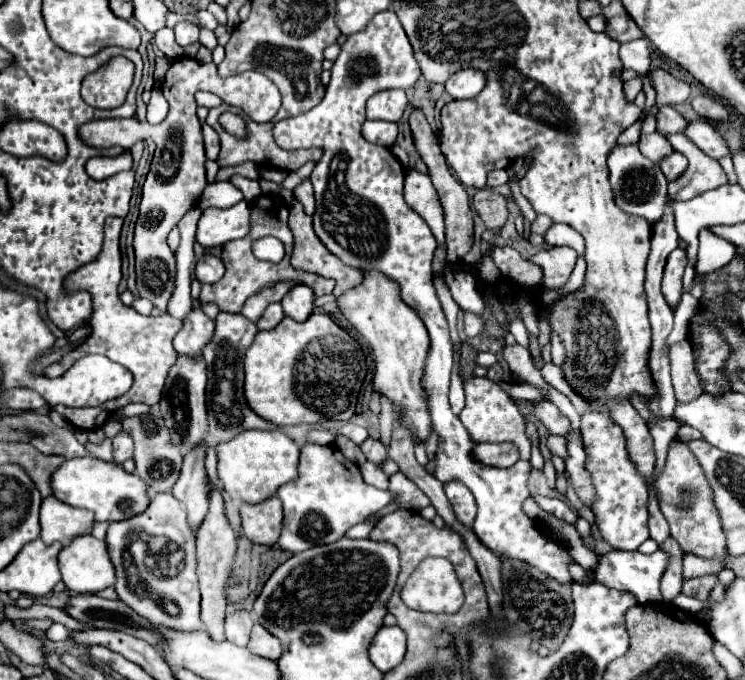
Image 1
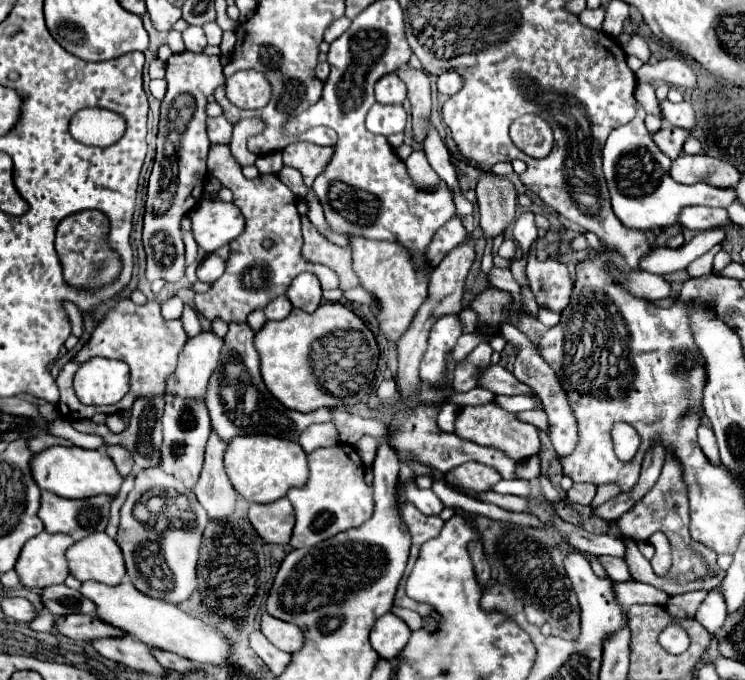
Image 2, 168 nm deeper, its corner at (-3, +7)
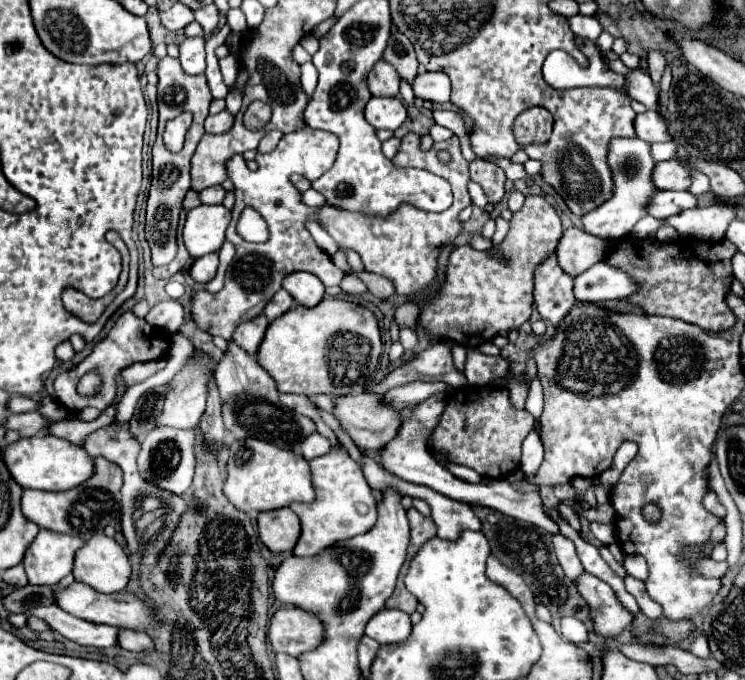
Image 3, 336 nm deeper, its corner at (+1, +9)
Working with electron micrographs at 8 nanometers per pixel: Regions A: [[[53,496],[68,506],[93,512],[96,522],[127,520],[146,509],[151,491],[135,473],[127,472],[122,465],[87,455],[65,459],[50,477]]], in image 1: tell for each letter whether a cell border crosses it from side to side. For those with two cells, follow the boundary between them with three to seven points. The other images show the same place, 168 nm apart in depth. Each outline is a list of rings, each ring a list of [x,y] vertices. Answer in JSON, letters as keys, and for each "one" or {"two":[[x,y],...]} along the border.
{"A":"one"}

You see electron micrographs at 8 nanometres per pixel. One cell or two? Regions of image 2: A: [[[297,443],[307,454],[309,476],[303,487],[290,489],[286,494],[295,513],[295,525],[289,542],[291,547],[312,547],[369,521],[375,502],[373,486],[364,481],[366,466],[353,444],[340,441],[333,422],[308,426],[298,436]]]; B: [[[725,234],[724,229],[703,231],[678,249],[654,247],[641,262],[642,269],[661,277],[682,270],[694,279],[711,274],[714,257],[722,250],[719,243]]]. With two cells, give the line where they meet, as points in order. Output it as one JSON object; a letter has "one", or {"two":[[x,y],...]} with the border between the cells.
{"A":{"two":[[340,442],[332,446],[319,446],[306,453]]},"B":{"two":[[718,244],[716,243],[709,250],[700,254],[684,269]]}}

